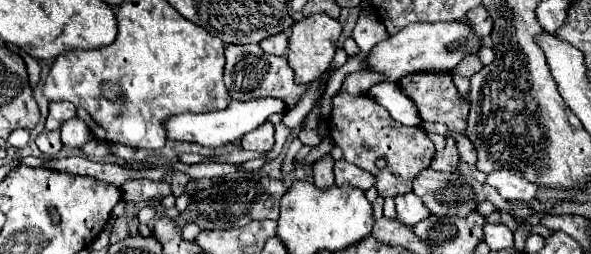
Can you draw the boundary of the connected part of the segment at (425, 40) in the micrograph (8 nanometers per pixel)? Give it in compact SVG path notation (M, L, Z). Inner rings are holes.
M436 22L436 24L410 24L394 36L388 36L378 46L370 50L364 58L364 66L368 72L384 74L388 82L398 82L402 76L410 72L424 70L446 70L458 66L464 54L476 54L480 48L480 40L470 32L468 24L460 22Z

